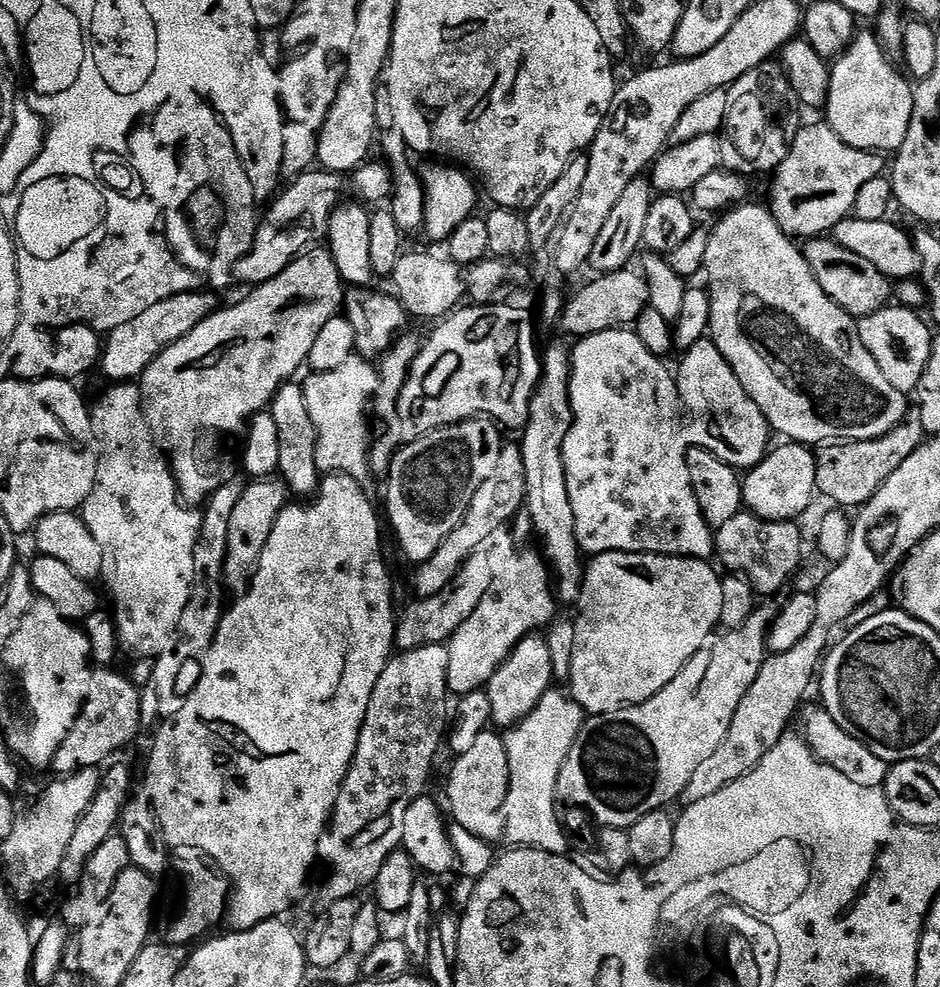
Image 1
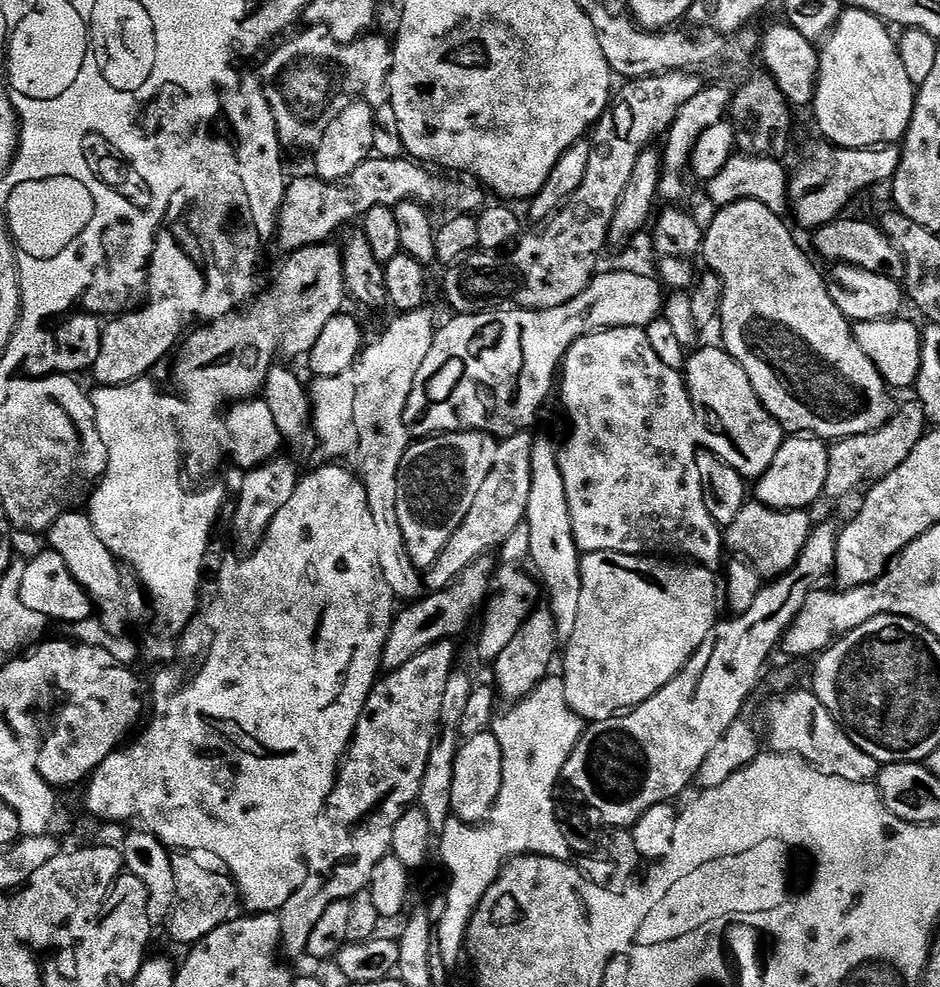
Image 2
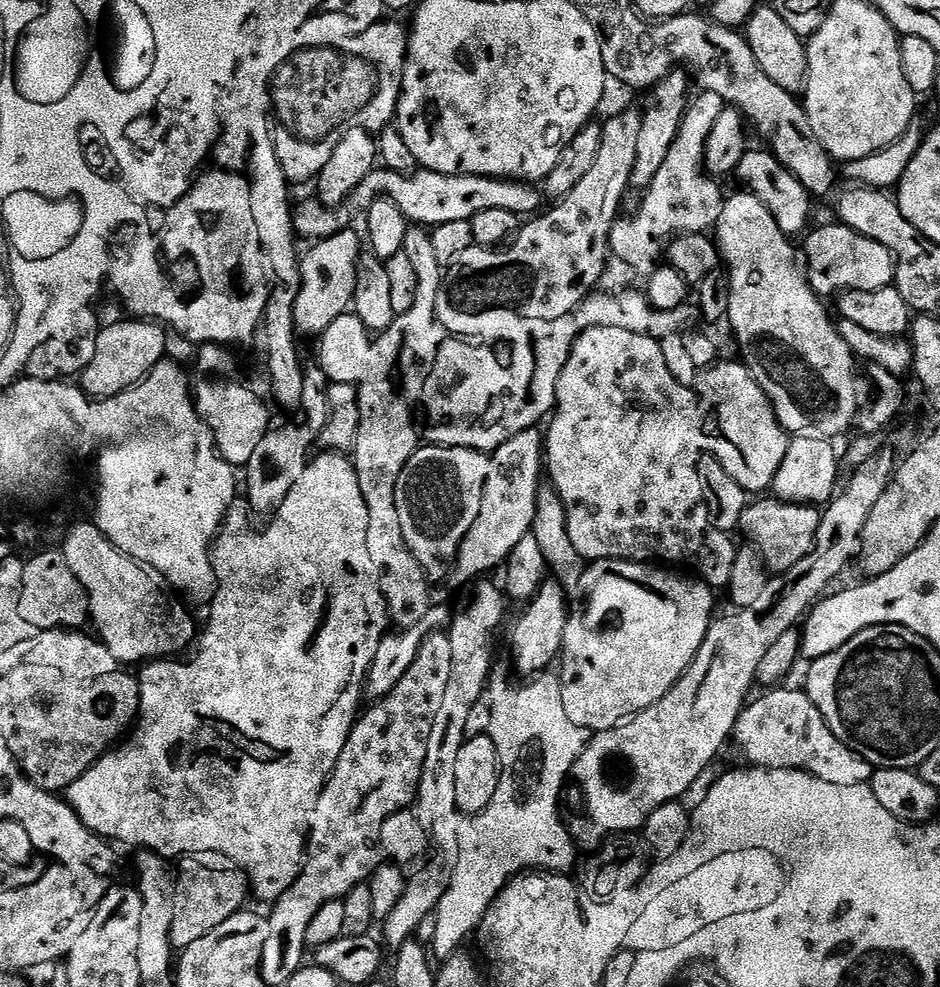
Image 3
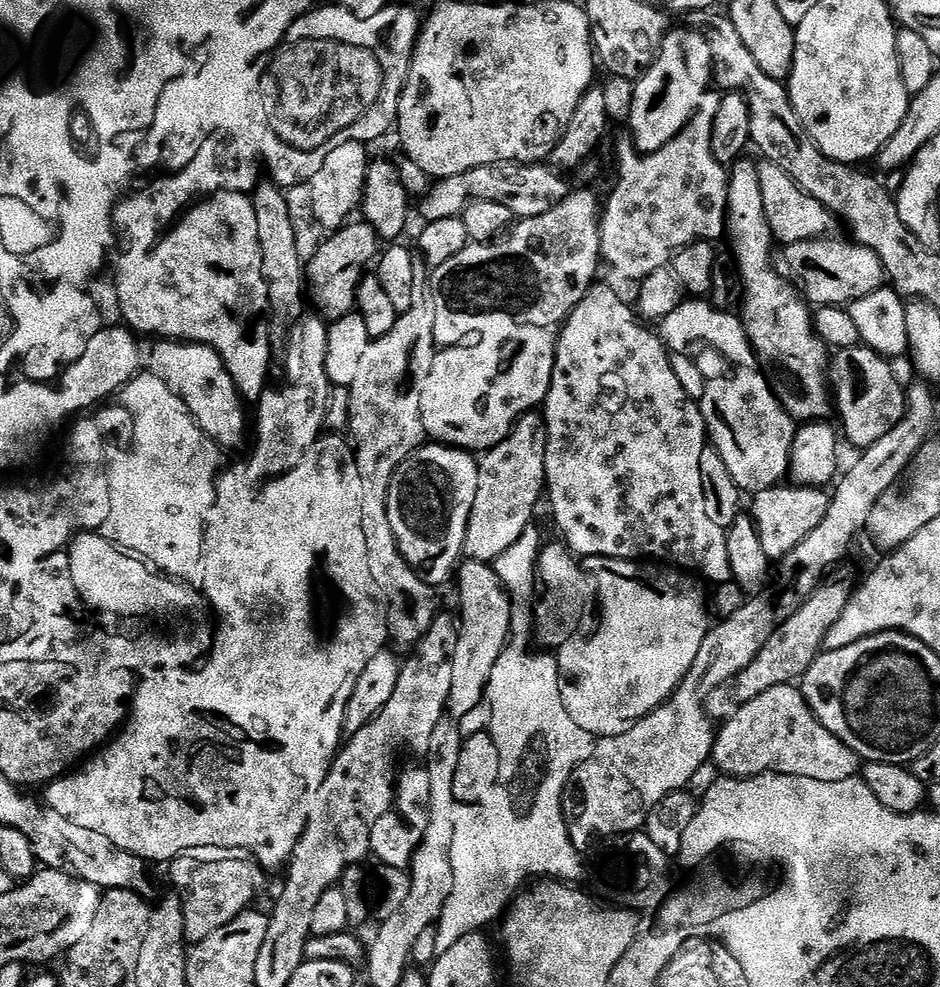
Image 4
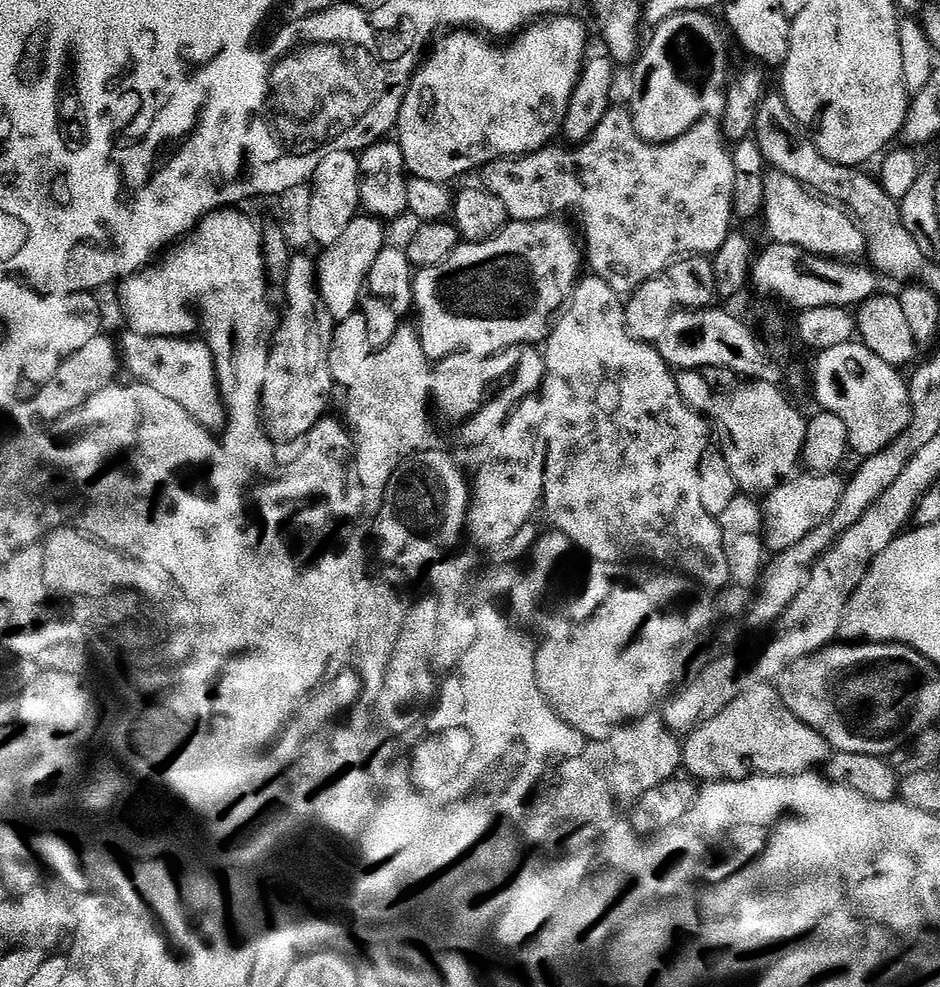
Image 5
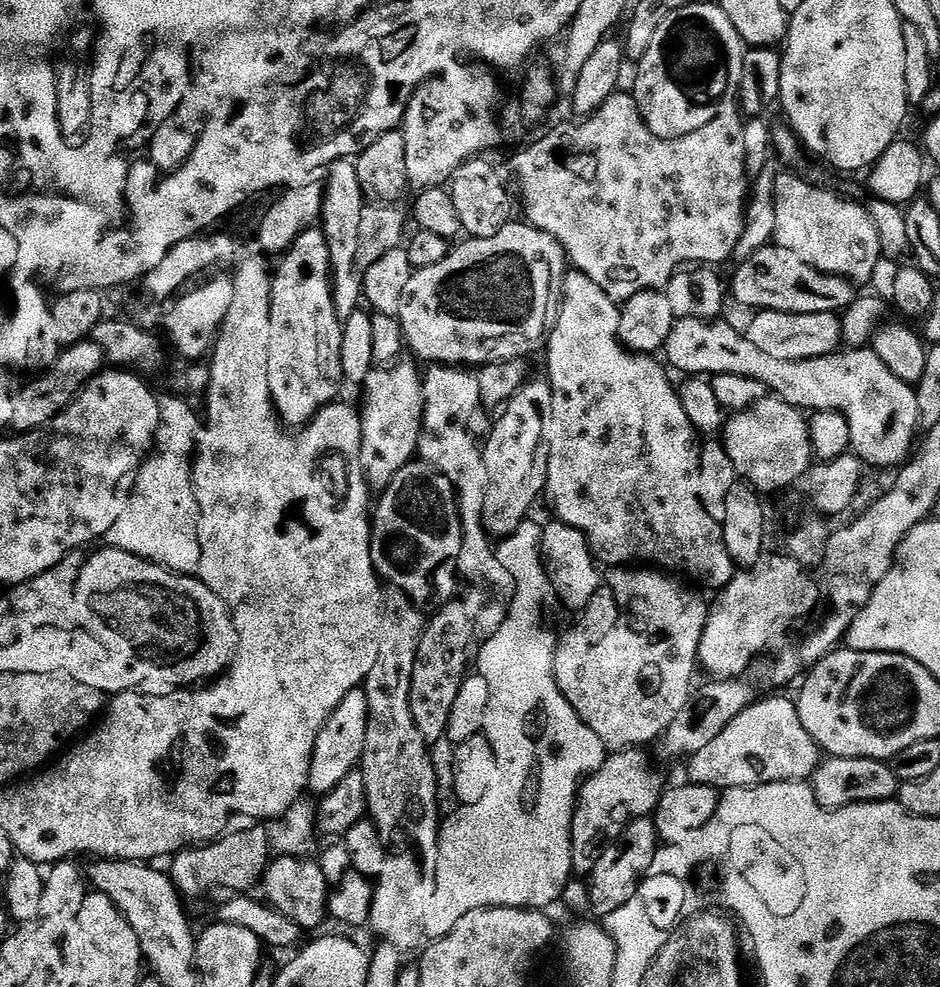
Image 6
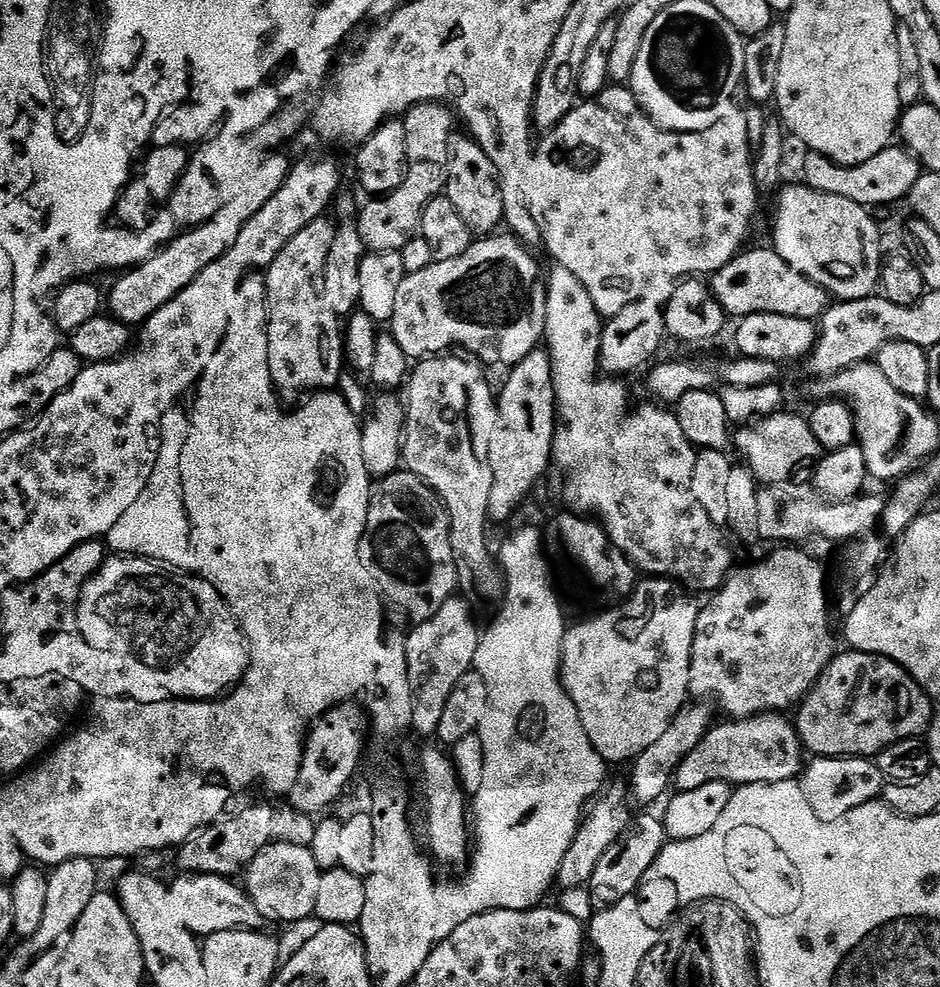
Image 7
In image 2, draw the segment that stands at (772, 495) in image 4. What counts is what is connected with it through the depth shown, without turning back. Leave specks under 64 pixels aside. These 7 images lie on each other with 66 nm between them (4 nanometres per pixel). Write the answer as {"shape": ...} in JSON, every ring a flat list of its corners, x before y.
{"shape":[[745,502,738,510,738,518,723,529,724,547,733,557,748,564,765,581,771,582,777,576,784,576,800,561,804,547,814,527,814,520,807,511,780,512,777,508,767,508,759,502]]}

